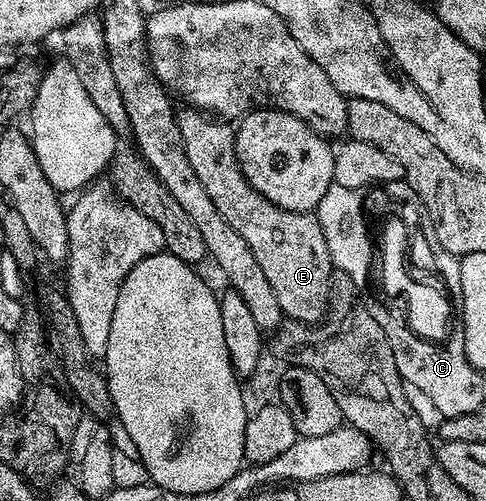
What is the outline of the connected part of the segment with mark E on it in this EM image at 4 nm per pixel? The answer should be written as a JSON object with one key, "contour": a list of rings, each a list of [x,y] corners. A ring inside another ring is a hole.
{"contour":[[[183,106],[177,112],[181,142],[193,171],[213,198],[213,206],[245,238],[253,258],[257,258],[284,317],[297,323],[318,325],[326,317],[331,303],[333,254],[325,242],[318,215],[285,210],[269,202],[245,178],[235,153],[235,128],[222,118],[212,118],[197,108]]]}

